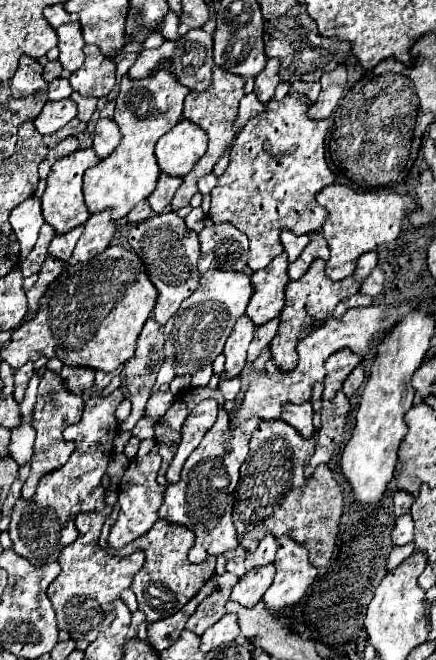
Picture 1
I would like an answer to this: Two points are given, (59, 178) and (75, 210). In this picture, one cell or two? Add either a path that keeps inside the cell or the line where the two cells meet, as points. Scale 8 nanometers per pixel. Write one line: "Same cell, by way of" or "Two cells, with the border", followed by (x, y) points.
Same cell, by way of (66, 194)

